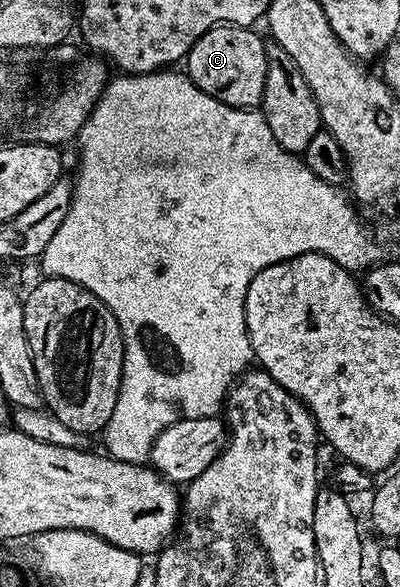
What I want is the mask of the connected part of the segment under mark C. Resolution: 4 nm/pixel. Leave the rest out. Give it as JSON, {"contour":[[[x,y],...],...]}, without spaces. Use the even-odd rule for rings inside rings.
{"contour":[[[222,24],[212,26],[191,47],[187,55],[189,79],[203,92],[215,96],[223,104],[237,110],[252,110],[260,107],[265,100],[267,84],[266,39],[248,26]]]}

